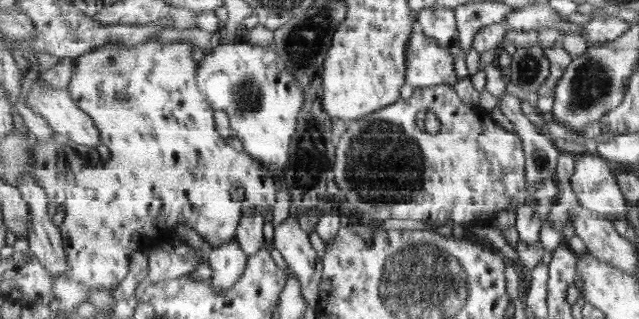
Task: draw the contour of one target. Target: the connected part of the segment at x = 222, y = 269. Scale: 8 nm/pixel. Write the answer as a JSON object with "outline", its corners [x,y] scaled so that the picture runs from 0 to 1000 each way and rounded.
{"outline":[[[371,752],[333,777],[327,796],[330,893],[338,909],[358,909],[377,881],[388,831],[390,803]]]}

